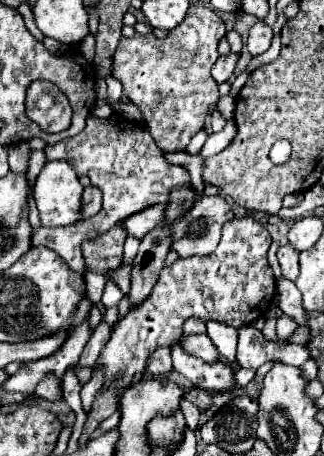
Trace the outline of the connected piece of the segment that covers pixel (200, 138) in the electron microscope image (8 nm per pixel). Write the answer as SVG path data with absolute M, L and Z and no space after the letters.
M203 129L203 131L199 131L193 139L191 139L191 143L187 145L187 153L191 153L191 155L195 155L195 153L199 153L201 151L201 147L203 147L203 143L205 143L205 139L207 139L209 135L207 135L207 131Z

